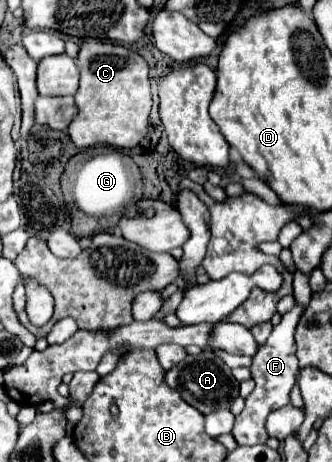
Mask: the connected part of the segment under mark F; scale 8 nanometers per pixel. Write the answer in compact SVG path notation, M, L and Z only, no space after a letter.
M294 305L288 313L282 315L282 321L274 327L268 341L258 349L254 355L254 361L250 365L252 379L256 381L254 391L246 397L246 407L240 415L236 415L236 423L232 429L232 435L238 445L256 445L266 443L268 433L264 433L264 421L272 409L280 409L290 403L290 391L296 385L298 379L298 357L296 357L296 343L294 343L294 331L298 325L300 315L304 313L302 305Z

